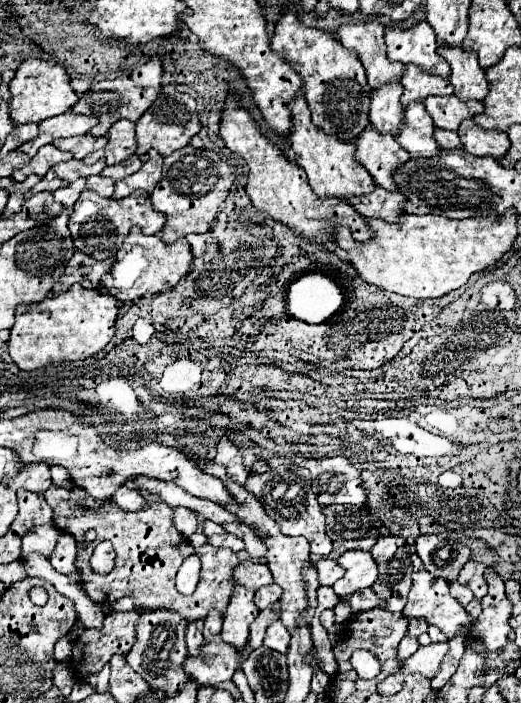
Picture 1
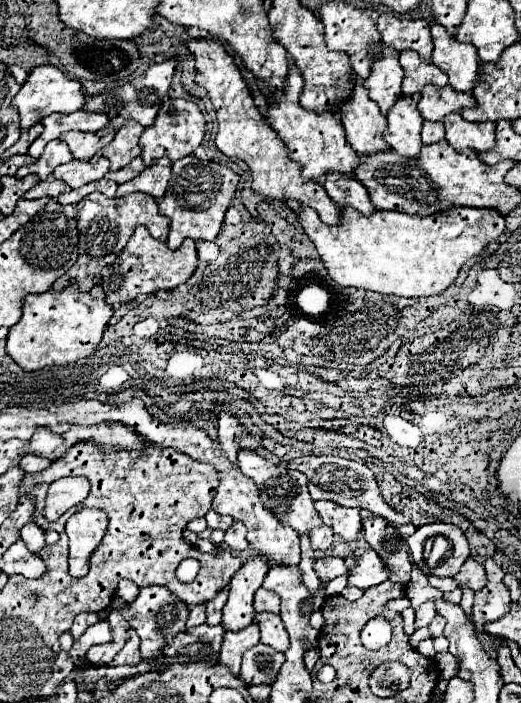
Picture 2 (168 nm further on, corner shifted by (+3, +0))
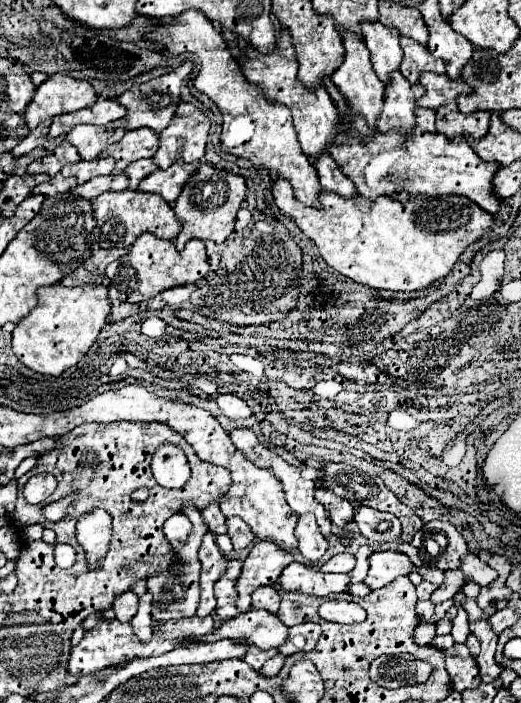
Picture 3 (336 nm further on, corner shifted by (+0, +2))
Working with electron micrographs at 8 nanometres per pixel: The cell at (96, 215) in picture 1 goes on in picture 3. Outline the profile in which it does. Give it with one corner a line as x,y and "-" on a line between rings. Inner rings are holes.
120,191
120,193
102,193
92,199
96,227
92,231
96,243
104,249
124,247
128,249
138,235
150,231
160,239
174,239
180,233
180,221
174,217
172,207
156,193
142,193
142,191

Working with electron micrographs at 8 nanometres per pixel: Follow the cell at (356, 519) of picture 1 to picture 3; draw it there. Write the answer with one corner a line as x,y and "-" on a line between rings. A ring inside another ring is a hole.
316,489
316,499
318,499
318,503
322,503
326,507
326,511
330,513
330,519
336,527
346,527
348,523
354,521
354,507
346,499
340,499
332,491
324,491
324,489
322,491

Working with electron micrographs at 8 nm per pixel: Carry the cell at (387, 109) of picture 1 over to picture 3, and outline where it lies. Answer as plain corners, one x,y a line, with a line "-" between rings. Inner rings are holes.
362,23
364,43
370,51
370,59
378,79
388,85
392,71
398,71
402,63
402,49
400,49
400,35
394,29
384,27
382,23

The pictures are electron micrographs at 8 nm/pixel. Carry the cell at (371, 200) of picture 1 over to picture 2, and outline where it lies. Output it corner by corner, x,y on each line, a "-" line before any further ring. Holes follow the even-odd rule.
327,173
323,187
339,207
349,205
361,211
363,215
369,215
375,209
367,197
367,189
363,189
363,185
353,177
343,177
339,173

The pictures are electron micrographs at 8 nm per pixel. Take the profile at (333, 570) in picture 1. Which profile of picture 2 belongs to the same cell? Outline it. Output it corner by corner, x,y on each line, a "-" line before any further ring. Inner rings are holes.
323,557
323,559
315,561
315,571
317,571
319,579
331,581
339,575
345,575
347,567
345,567
345,561
341,557

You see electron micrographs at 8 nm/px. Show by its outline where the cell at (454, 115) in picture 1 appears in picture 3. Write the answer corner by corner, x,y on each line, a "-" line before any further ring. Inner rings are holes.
424,73
420,77
420,85
424,85
426,95
418,99
418,107
426,107
426,109
438,109
448,101
456,101
458,95
470,95
472,89
462,83
462,79
452,81
446,75
438,75
438,73

